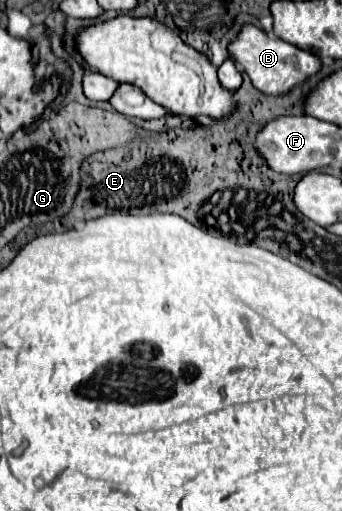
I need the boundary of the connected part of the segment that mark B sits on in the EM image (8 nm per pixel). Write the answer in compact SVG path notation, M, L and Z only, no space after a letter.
M244 26L238 38L228 46L228 50L244 66L254 88L258 88L262 94L268 94L268 96L282 96L290 92L294 86L304 84L310 76L318 74L322 68L320 58L316 58L314 54L300 50L272 34L266 34L256 26Z

